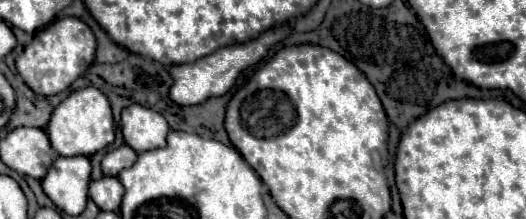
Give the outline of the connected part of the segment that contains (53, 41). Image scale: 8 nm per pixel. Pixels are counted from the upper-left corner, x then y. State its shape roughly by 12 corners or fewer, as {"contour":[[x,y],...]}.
{"contour":[[78,17],[34,35],[16,69],[36,95],[68,89],[94,63]]}

